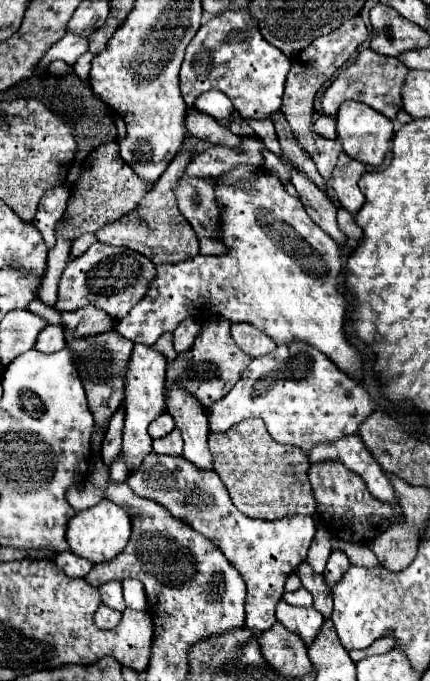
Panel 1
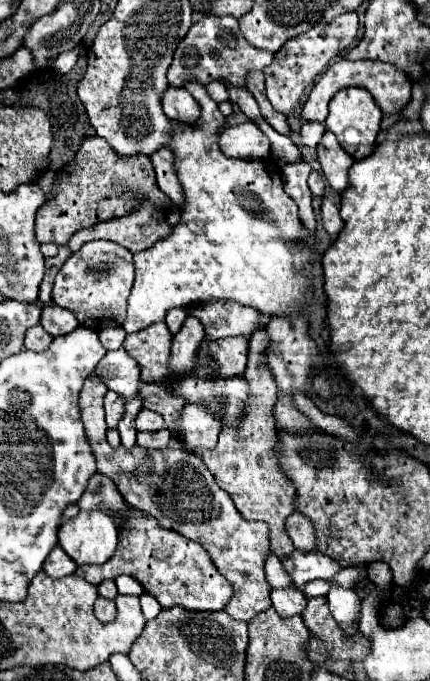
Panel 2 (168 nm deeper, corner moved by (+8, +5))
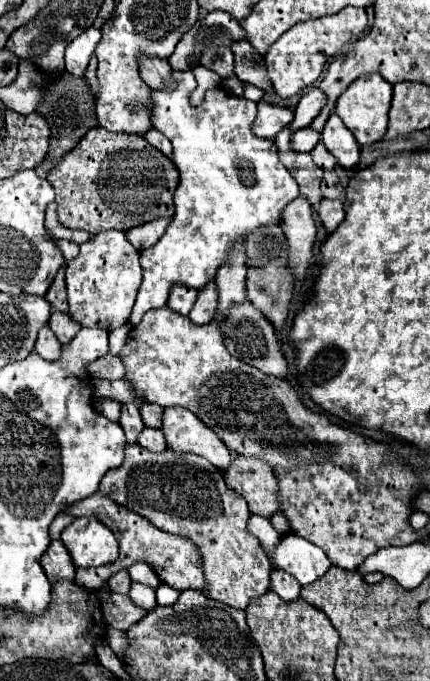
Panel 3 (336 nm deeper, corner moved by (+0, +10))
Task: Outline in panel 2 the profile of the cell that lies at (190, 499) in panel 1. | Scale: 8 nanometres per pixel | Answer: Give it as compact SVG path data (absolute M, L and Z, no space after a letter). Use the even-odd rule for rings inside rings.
M92 373L86 377L80 391L80 413L88 443L98 463L98 471L108 475L122 497L136 509L150 513L166 529L178 531L184 537L200 543L212 557L218 571L232 583L234 597L226 605L226 613L238 621L252 621L256 615L268 611L272 587L266 583L264 561L270 553L270 527L262 521L246 521L234 507L230 495L220 489L212 473L200 457L180 445L170 445L160 451L134 447L112 449L106 441L104 395L106 385Z

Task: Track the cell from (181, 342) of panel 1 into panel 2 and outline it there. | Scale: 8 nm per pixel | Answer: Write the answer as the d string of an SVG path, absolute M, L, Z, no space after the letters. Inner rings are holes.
M182 307L170 309L170 311L168 311L168 315L166 315L166 325L168 325L168 329L170 329L172 335L178 333L178 329L182 327L186 315L188 315L188 313L186 313L186 309L182 309Z

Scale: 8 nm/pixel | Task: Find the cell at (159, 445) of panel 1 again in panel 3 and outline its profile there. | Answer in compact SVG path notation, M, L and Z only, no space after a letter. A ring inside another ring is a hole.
M144 428L138 436L138 444L146 450L152 450L152 452L164 452L166 450L164 434L162 434L162 430L156 430L156 428Z

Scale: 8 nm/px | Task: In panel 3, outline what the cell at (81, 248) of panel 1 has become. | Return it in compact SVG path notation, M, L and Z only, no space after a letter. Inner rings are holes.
M60 270L50 286L50 290L44 296L54 312L66 312L68 314L68 300L66 300L66 284L64 284L64 270Z

